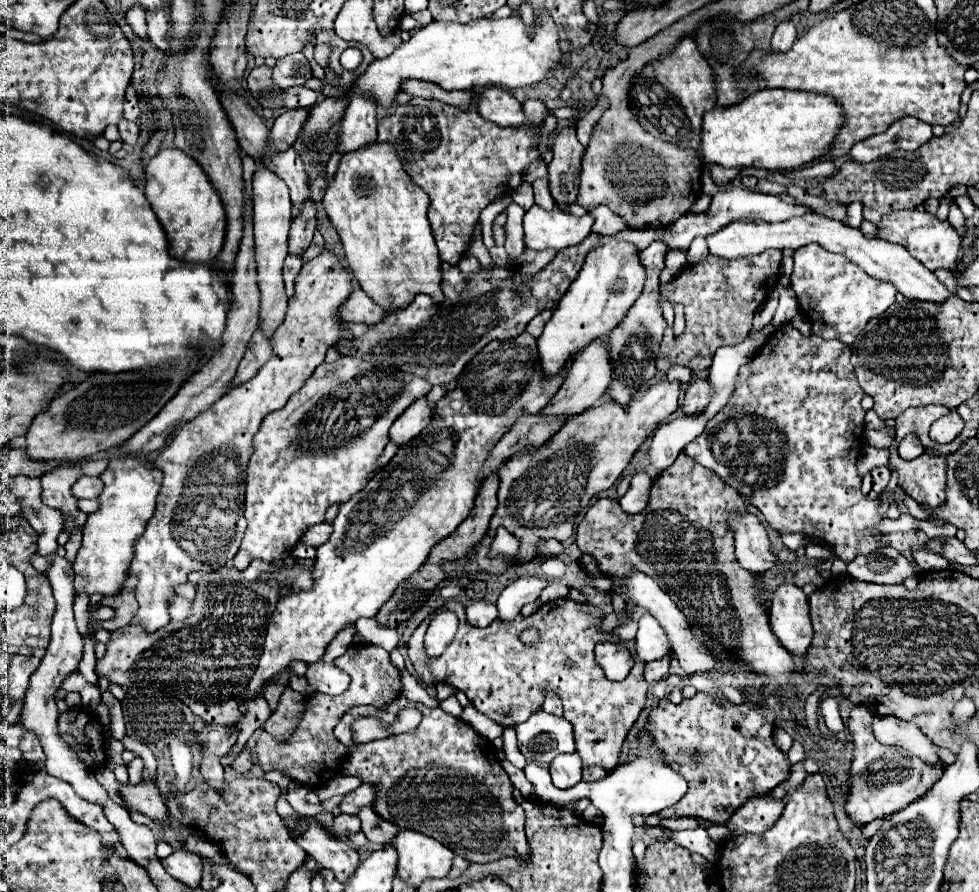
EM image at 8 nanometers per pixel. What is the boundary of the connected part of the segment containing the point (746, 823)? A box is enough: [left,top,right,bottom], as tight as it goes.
[725,794,784,835]

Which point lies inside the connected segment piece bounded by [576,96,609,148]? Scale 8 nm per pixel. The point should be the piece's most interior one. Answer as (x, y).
(584, 127)

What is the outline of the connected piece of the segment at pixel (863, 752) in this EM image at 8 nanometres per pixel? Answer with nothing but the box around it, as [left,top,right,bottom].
[846,740,944,826]

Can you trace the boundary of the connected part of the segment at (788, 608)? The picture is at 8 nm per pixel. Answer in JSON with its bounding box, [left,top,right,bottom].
[770,582,814,656]

